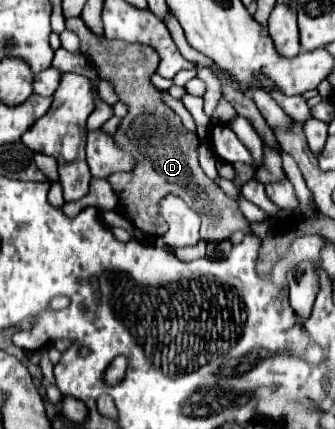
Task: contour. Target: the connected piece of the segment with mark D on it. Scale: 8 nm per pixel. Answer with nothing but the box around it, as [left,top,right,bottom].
[67,18,249,242]

